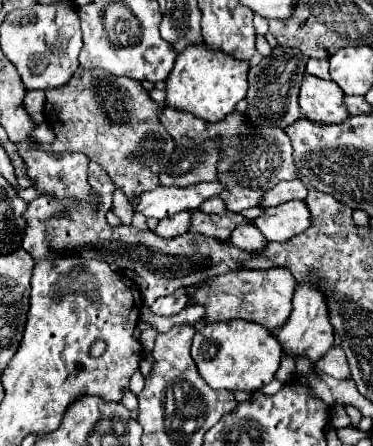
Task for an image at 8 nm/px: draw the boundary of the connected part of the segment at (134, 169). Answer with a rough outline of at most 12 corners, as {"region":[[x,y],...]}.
{"region":[[77,70],[45,90],[45,152],[83,152],[127,200],[175,150],[141,82]]}

